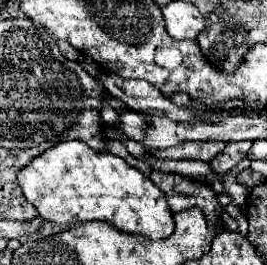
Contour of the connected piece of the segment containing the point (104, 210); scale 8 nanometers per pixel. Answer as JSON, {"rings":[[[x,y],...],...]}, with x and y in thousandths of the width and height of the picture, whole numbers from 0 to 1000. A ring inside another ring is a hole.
{"rings":[[[303,532],[213,540],[206,555],[131,592],[101,630],[86,630],[64,653],[64,675],[94,728],[94,751],[139,789],[146,819],[191,842],[281,849],[281,842],[326,842],[326,834],[408,834],[431,864],[461,879],[536,887],[573,909],[633,894],[655,857],[618,728],[558,668],[543,668],[521,638],[491,630],[453,592],[416,585],[416,577],[363,577]]]}

